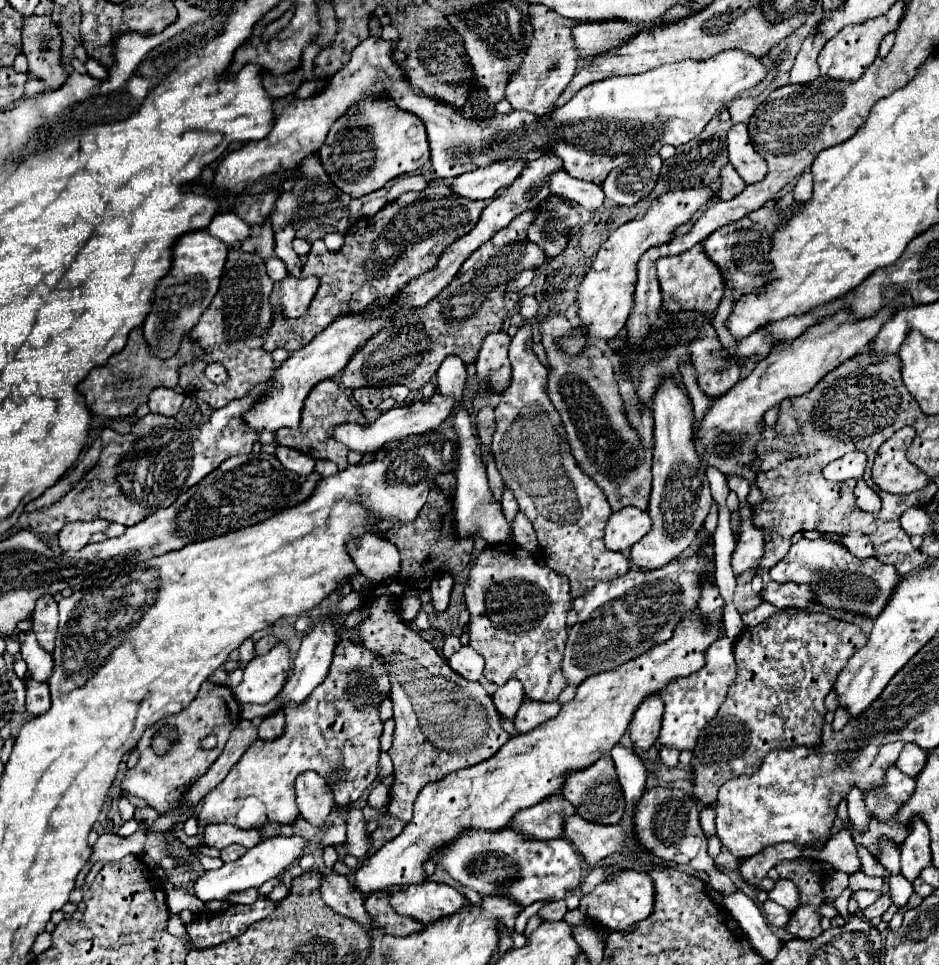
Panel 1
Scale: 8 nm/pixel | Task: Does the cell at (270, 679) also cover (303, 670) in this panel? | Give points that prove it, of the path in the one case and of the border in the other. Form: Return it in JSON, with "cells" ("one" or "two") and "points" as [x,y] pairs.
{"cells":"two","points":[[241,705],[249,703],[262,705],[271,702],[282,691],[284,684],[287,682],[287,679],[289,678],[291,669]]}

